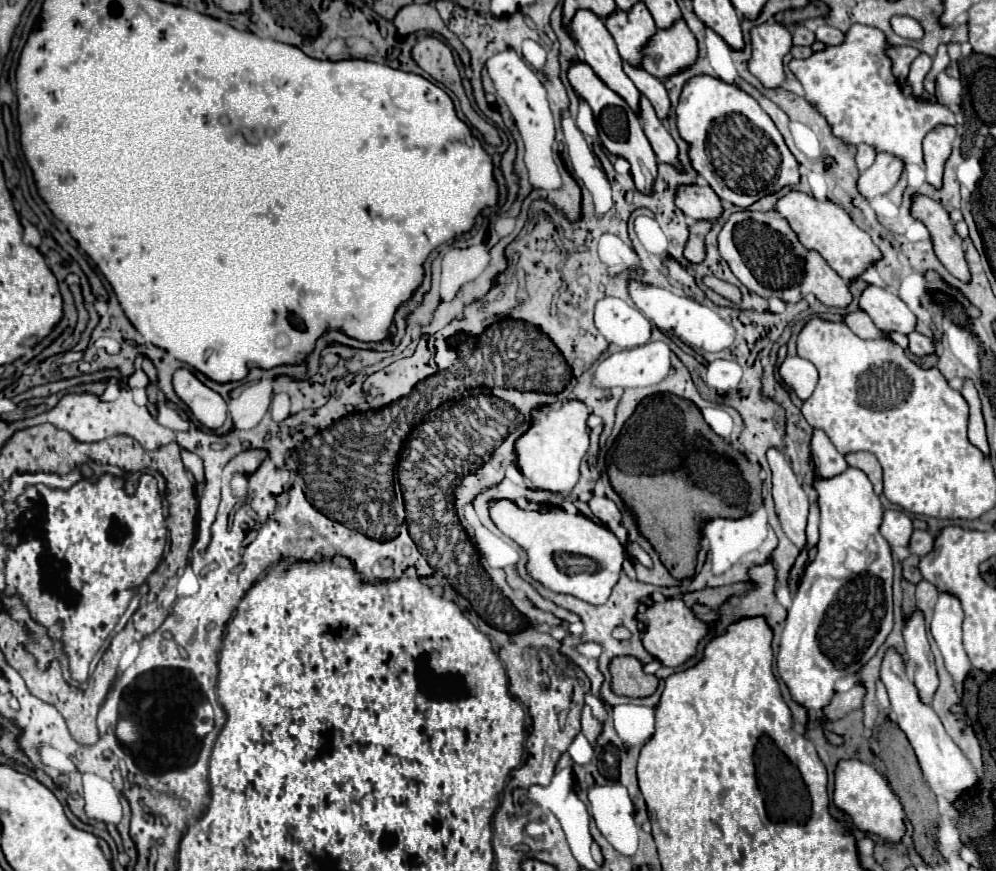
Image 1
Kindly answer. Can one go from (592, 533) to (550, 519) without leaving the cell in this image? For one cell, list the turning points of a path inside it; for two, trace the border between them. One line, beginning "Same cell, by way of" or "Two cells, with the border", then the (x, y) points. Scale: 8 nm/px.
Same cell, by way of (571, 533)

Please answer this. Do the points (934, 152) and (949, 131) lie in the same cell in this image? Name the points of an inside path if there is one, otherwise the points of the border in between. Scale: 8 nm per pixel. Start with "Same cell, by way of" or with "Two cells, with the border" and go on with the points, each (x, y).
Same cell, by way of (943, 142)

